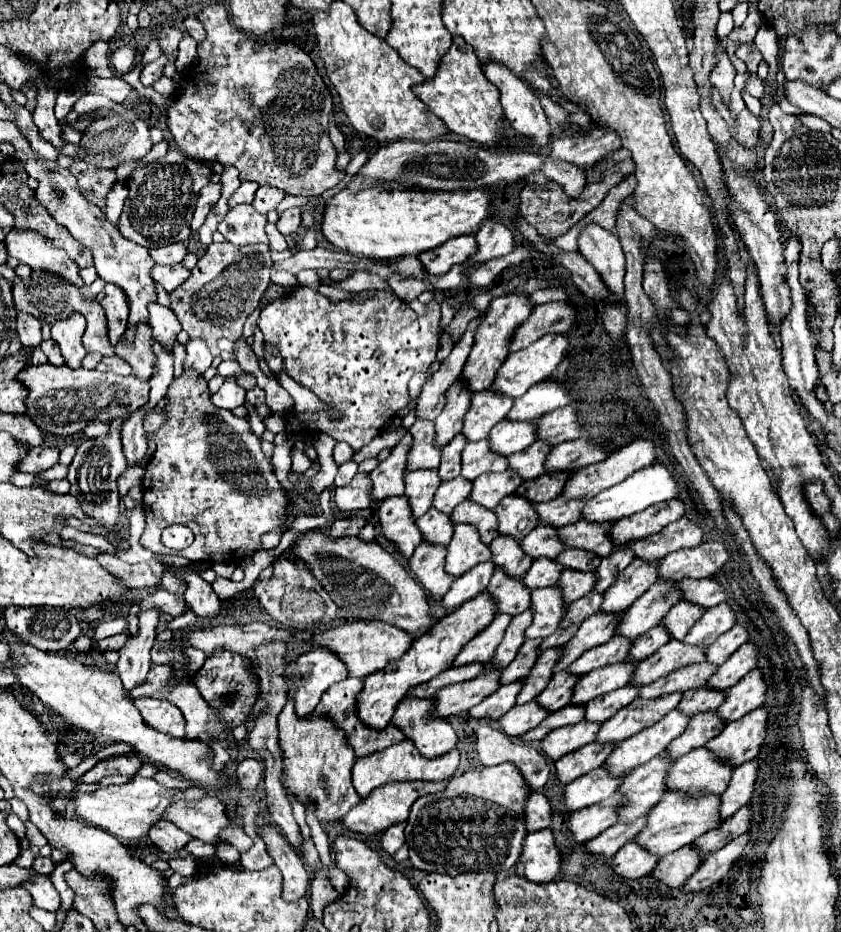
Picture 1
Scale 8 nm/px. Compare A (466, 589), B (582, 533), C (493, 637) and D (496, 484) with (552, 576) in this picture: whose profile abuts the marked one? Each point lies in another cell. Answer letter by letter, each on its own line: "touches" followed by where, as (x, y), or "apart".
A: apart
B: apart
C: apart
D: apart

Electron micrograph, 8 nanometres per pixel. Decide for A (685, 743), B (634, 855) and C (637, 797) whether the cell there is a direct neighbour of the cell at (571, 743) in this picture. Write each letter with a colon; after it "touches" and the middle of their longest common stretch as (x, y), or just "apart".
A: apart
B: apart
C: apart

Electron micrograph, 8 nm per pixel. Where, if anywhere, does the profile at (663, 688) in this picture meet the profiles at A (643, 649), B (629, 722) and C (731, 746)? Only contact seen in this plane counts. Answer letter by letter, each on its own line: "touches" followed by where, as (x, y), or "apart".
A: apart
B: touches (660, 697)
C: apart

